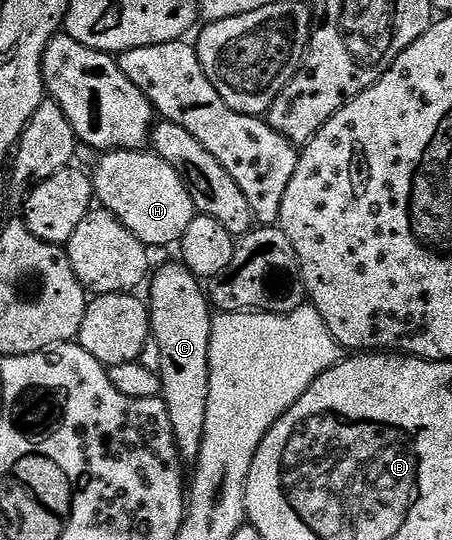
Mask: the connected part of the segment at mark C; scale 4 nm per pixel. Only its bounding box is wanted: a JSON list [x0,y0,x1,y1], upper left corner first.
[146,263,214,463]

